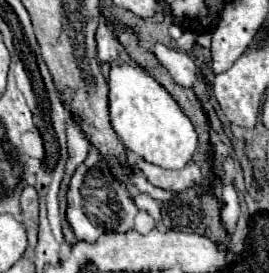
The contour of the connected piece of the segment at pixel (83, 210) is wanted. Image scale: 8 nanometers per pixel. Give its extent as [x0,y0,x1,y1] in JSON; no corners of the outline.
[67,154,137,242]

